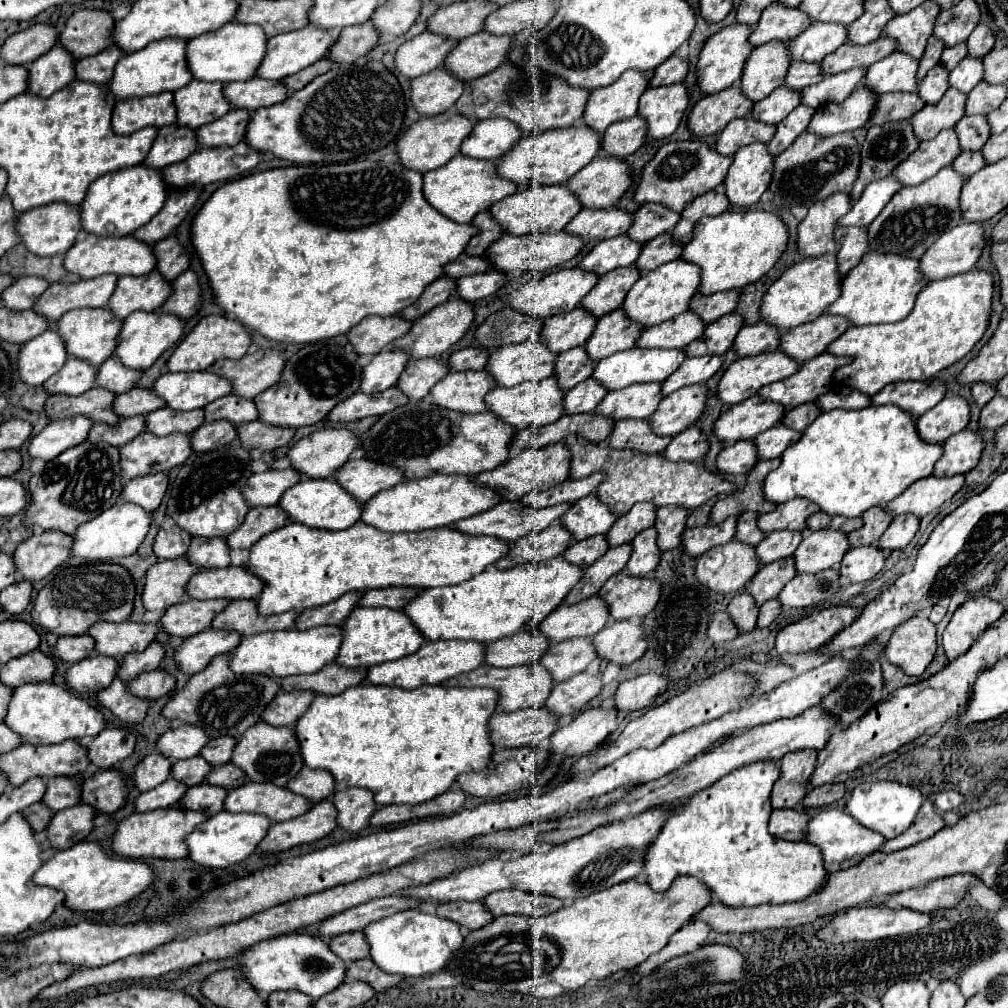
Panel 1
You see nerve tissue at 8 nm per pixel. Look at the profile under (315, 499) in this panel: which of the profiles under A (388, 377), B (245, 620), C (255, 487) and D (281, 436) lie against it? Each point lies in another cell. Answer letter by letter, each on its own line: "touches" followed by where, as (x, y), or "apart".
A: apart
B: apart
C: touches (289, 488)
D: apart

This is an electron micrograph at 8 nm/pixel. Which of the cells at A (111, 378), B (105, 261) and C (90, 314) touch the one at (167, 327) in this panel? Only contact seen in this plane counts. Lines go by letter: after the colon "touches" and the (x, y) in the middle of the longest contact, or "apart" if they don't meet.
A: touches (125, 365)
B: apart
C: touches (118, 336)

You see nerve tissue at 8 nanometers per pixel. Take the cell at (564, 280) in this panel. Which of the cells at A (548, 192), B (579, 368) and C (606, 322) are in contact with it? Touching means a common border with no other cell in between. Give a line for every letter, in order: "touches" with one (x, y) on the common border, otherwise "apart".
A: apart
B: apart
C: apart

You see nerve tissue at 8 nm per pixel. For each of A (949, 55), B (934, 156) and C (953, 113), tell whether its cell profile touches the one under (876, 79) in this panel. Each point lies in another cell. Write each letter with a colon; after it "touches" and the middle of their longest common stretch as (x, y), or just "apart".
A: apart
B: apart
C: apart

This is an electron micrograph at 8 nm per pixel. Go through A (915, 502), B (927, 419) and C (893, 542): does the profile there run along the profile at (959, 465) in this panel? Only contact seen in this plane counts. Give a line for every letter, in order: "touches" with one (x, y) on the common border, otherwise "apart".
A: touches (947, 476)
B: touches (954, 434)
C: apart

